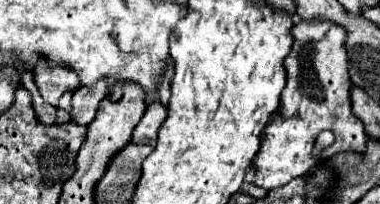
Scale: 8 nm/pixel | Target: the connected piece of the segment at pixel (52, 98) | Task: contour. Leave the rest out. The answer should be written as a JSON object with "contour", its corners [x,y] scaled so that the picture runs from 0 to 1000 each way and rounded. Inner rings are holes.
{"contour":[[[105,299],[105,319],[95,319],[89,397],[105,436],[111,485],[142,525],[153,525],[153,485],[174,446],[195,446],[211,426],[211,377],[200,377],[200,358],[189,358],[189,338],[168,338],[168,328],[137,338],[137,319],[116,319],[116,299]]]}

